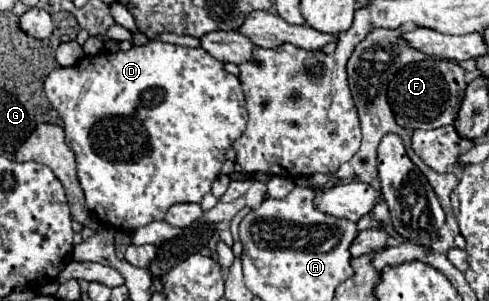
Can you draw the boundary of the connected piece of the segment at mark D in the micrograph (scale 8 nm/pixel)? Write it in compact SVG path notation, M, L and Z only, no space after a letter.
M148 41L142 47L134 45L130 51L118 51L118 53L106 51L100 55L94 55L94 57L84 57L72 67L54 69L44 81L44 91L46 91L46 97L50 99L52 107L60 113L60 117L64 121L66 143L76 155L78 179L80 179L80 185L84 189L88 209L94 211L100 219L102 219L102 211L104 211L104 219L118 231L134 231L134 229L144 227L152 221L162 221L166 211L174 203L200 203L202 197L206 193L210 193L214 179L220 175L220 169L226 161L224 159L226 149L230 149L234 139L238 139L244 133L246 121L248 121L248 111L244 107L244 95L242 95L240 81L234 75L226 73L224 65L220 61L216 61L212 55L208 55L200 47L192 49L192 47L170 45L170 43L162 43L162 41Z

